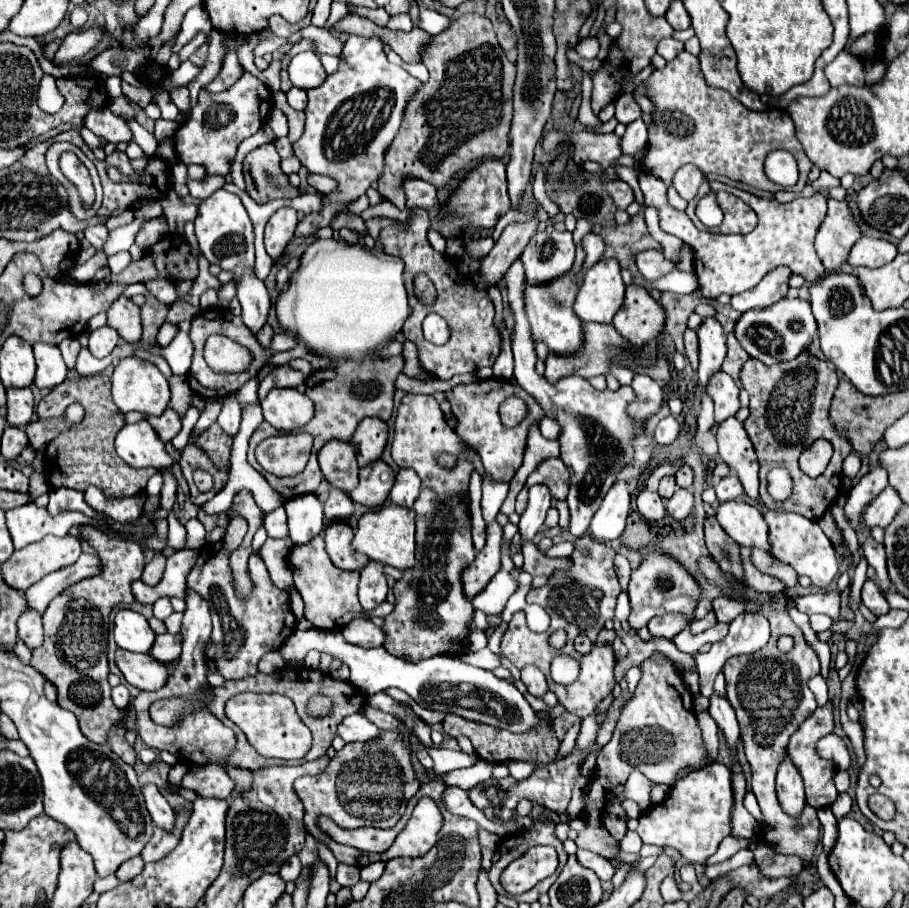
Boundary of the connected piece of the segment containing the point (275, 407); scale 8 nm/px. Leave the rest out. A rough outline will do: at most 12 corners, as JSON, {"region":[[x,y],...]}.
{"region":[[292,387],[272,389],[260,405],[280,431],[300,429],[314,403]]}

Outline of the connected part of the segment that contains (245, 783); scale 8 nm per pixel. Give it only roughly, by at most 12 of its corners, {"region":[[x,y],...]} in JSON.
{"region":[[230,769],[236,781],[234,795],[240,795],[252,783],[248,769]]}

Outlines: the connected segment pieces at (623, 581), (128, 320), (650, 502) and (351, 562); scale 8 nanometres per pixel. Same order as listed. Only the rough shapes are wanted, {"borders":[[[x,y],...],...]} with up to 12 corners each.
{"borders":[[[616,554],[613,563],[622,591],[628,592],[632,570]],[[122,295],[108,309],[108,325],[124,341],[140,341],[140,307]],[[644,489],[638,493],[638,511],[648,521],[666,515],[662,497]],[[352,527],[326,529],[326,551],[336,567],[358,571],[370,559],[352,549]]]}

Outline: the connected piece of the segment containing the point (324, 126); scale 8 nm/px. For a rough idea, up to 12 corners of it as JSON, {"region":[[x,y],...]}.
{"region":[[378,37],[346,39],[292,145],[338,187],[294,239],[328,227],[384,167],[418,79]]}

